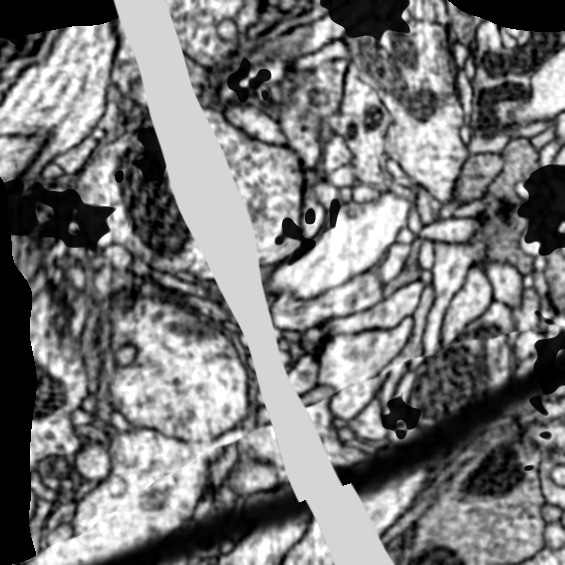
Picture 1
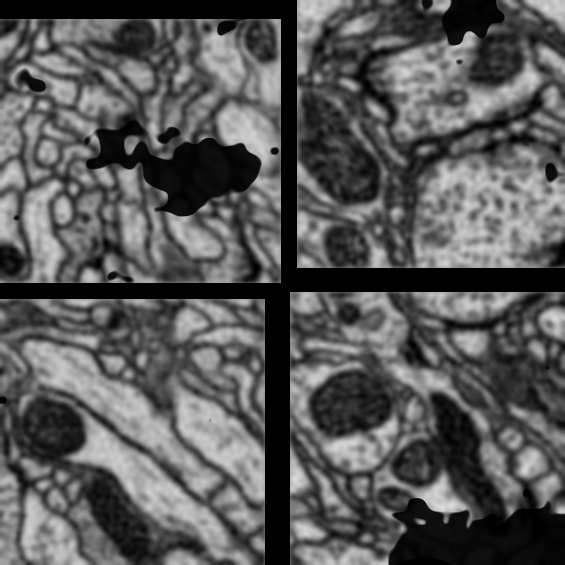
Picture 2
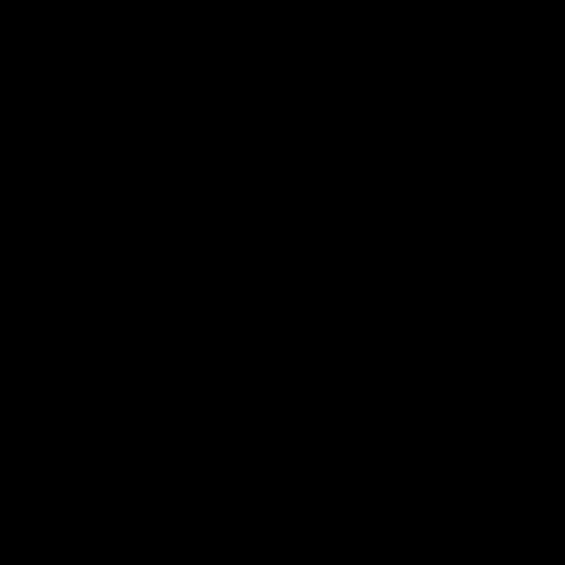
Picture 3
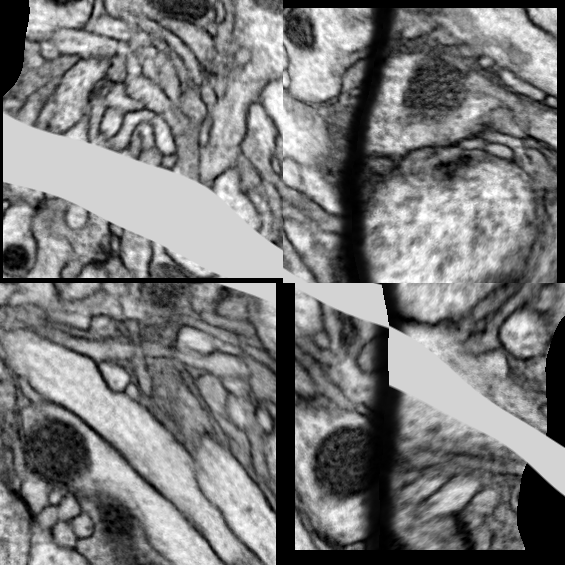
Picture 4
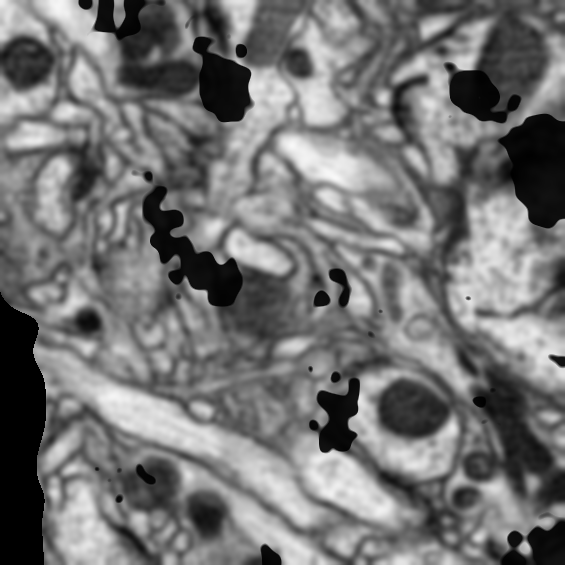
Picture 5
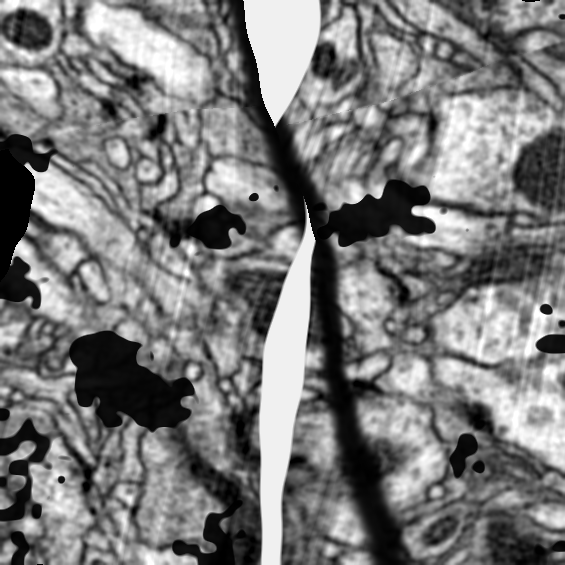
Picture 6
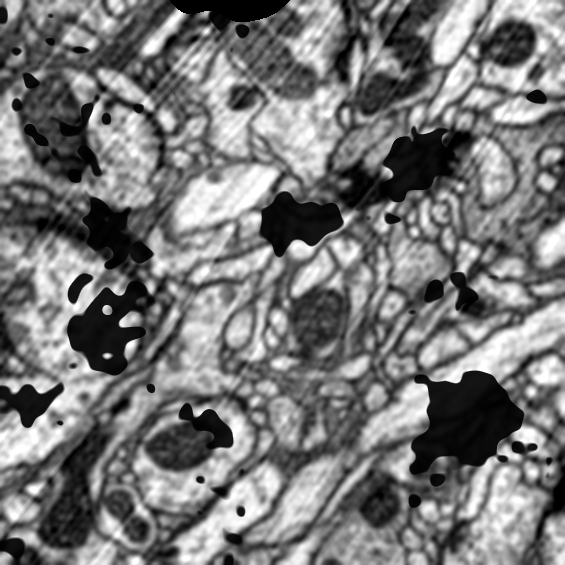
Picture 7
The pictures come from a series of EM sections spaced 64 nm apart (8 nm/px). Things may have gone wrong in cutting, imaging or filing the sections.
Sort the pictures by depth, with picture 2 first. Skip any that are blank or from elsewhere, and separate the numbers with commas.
2, 4, 5, 7, 1, 6

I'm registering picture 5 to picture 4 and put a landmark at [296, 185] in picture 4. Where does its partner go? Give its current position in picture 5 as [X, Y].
[341, 210]

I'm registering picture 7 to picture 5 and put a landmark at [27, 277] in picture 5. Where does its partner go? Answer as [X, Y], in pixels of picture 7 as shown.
[524, 252]

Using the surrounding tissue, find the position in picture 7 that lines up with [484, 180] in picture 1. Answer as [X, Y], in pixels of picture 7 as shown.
[354, 158]

